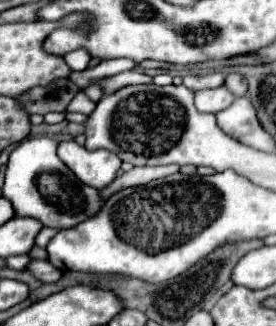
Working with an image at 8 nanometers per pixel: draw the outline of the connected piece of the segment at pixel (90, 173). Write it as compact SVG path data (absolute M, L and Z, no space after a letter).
M64 141L58 145L58 157L66 167L86 185L94 189L104 189L114 181L120 169L120 159L110 151L88 151L76 141Z

